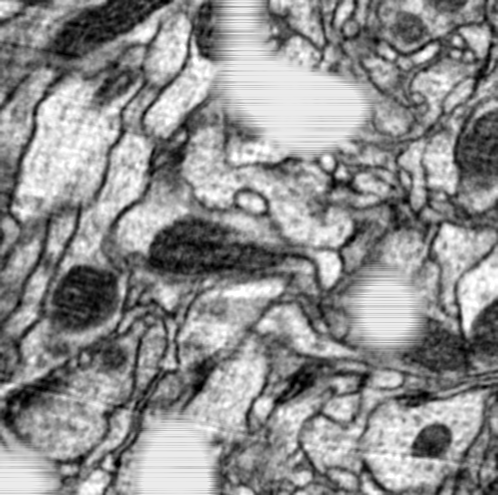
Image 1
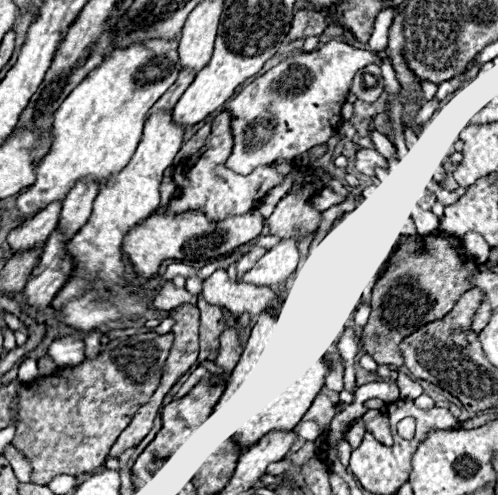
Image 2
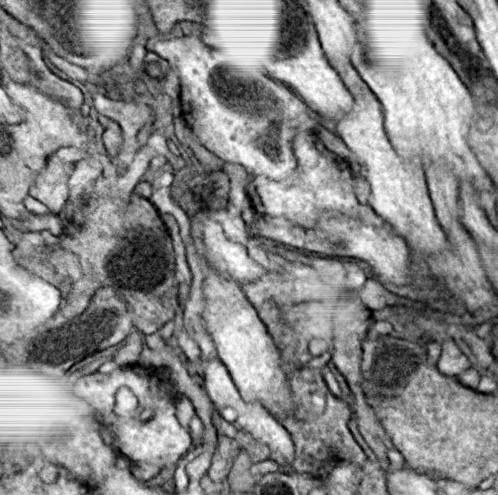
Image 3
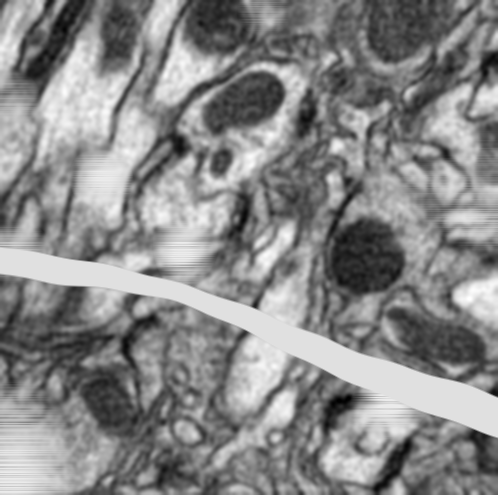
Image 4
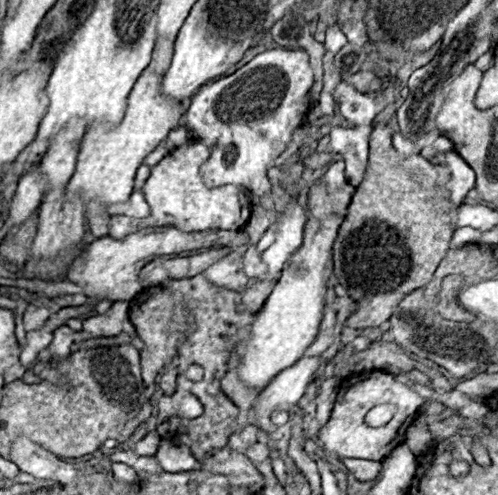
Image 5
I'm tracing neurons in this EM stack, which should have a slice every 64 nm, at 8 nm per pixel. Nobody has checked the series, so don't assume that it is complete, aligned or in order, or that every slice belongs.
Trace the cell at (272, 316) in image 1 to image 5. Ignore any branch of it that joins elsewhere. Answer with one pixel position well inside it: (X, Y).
(228, 273)

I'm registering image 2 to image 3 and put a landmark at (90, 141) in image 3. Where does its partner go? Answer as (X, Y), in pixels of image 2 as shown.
(456, 176)

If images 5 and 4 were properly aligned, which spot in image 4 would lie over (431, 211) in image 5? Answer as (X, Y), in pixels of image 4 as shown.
(423, 211)

